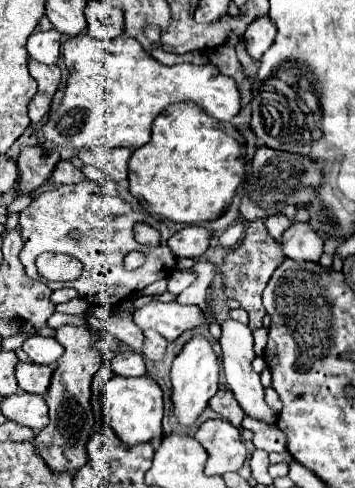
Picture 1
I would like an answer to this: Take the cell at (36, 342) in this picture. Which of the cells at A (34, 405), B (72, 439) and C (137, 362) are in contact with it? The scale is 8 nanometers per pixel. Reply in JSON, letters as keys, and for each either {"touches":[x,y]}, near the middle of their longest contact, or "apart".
{"A":"apart","B":{"touches":[62,347]},"C":"apart"}

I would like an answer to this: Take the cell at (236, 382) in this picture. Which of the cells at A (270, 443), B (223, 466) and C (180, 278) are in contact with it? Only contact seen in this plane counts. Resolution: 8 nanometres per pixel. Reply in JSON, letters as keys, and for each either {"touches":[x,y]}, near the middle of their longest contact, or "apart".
{"A":{"touches":[260,419]},"B":"apart","C":"apart"}

